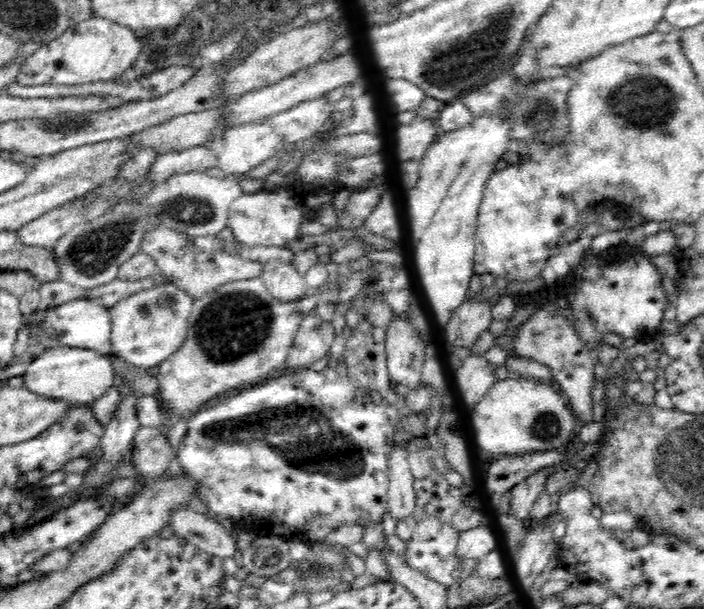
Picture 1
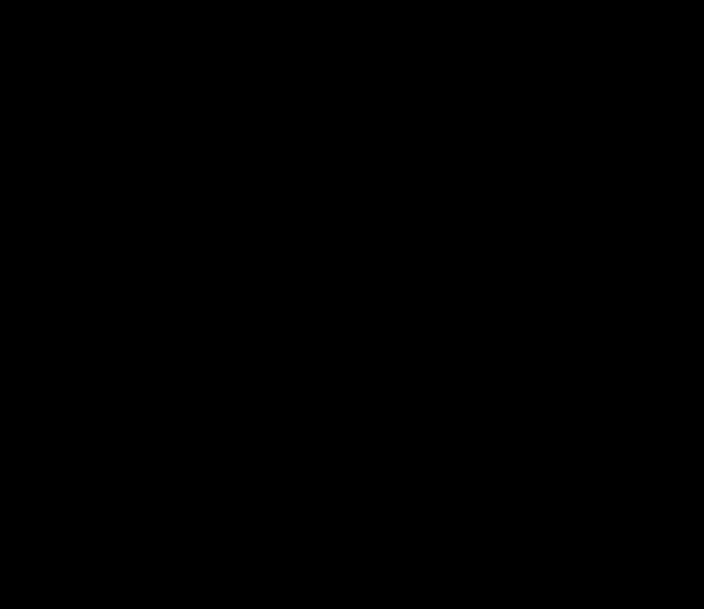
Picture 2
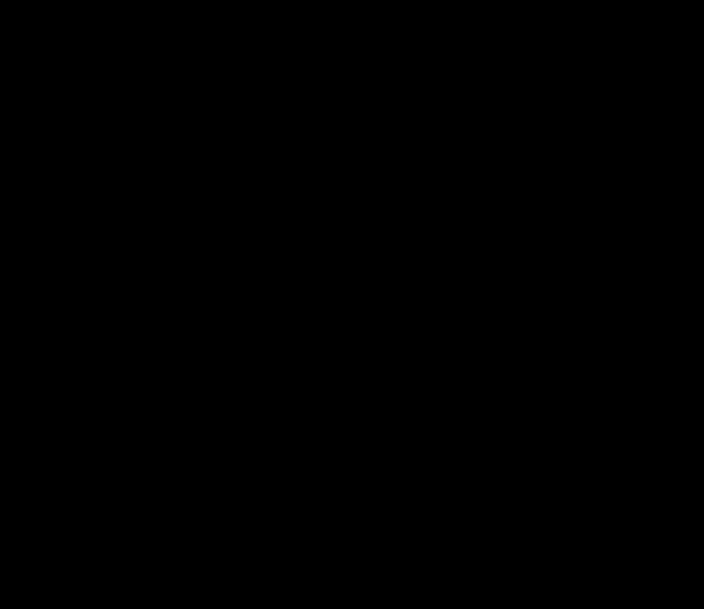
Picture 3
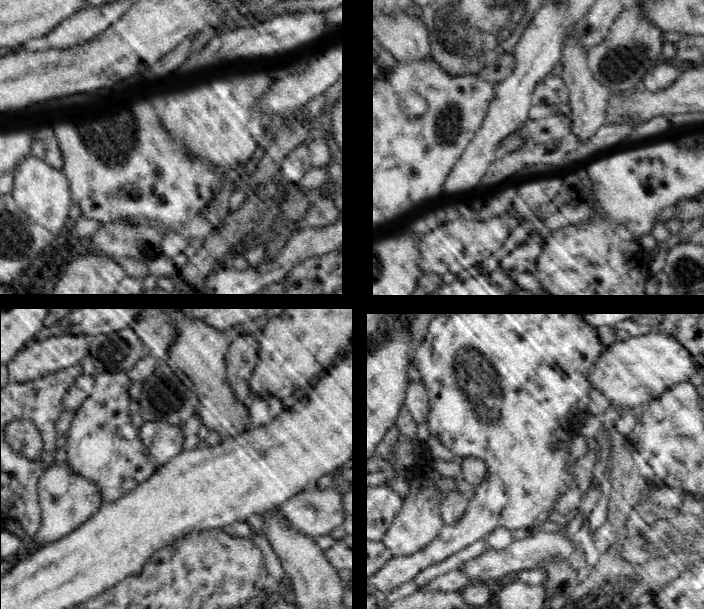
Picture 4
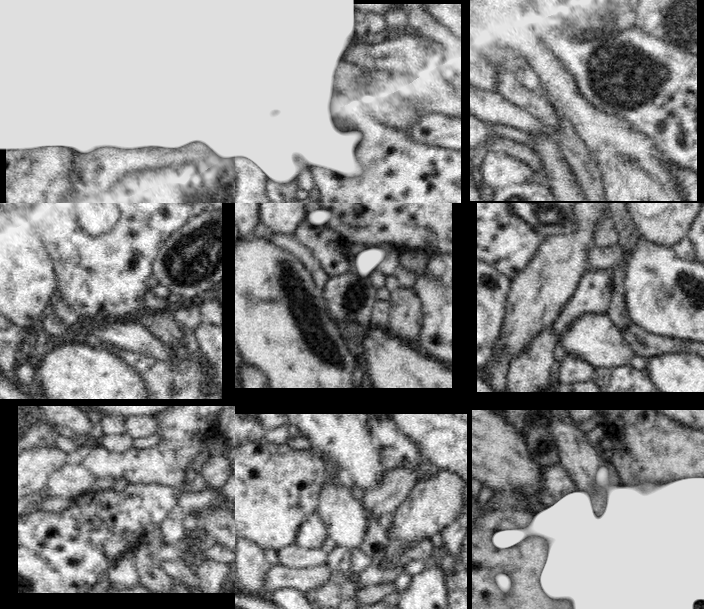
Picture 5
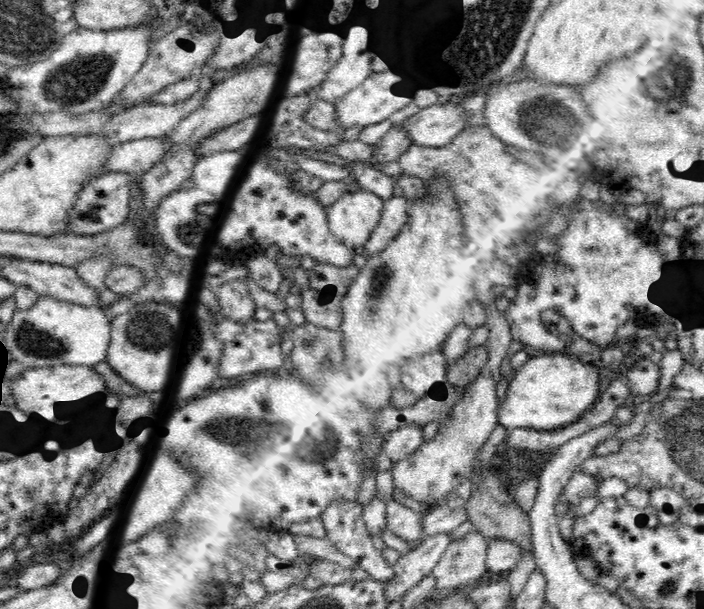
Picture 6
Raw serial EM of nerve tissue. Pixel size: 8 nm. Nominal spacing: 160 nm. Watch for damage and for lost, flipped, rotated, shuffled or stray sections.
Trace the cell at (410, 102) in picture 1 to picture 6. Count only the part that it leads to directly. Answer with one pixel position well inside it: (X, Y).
(373, 103)

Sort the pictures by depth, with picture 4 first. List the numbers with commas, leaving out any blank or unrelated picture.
4, 5, 6, 1

